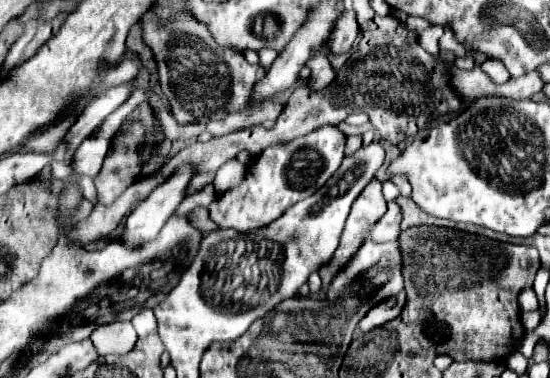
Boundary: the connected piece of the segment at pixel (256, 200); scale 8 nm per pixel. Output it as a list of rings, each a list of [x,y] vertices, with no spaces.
[[[325,125],[295,141],[267,147],[261,155],[257,155],[255,163],[247,167],[243,183],[211,203],[209,217],[217,223],[217,227],[233,227],[241,233],[273,223],[287,207],[311,197],[327,183],[345,157],[343,149],[345,135],[335,125]]]

